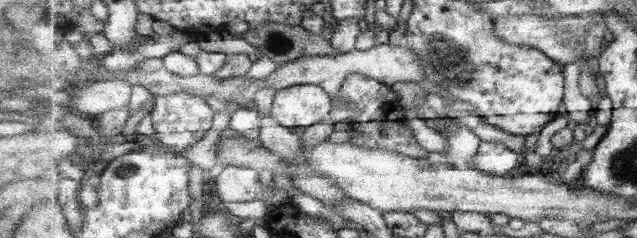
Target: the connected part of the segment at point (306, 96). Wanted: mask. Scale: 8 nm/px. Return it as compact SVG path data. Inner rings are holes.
M297 85L279 89L272 115L287 128L315 126L333 110L332 96L321 86Z

